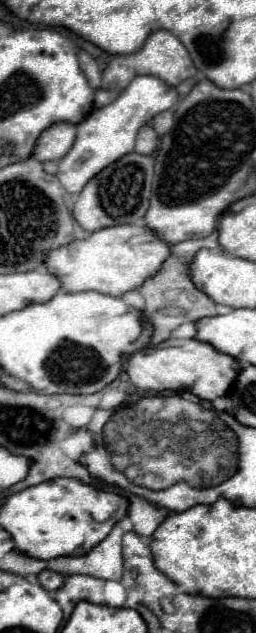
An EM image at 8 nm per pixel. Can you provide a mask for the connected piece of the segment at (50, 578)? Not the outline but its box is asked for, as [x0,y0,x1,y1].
[37,571,63,591]

